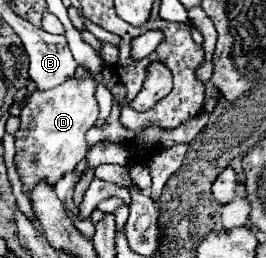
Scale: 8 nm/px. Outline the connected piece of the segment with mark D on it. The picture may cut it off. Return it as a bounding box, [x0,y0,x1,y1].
[16,64,98,194]

